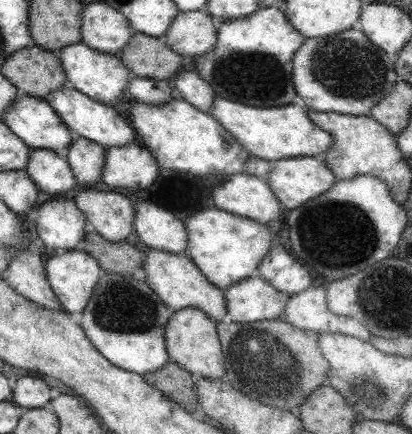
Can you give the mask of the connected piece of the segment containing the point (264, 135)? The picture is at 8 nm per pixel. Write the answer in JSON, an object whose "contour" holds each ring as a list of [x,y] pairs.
{"contour":[[[221,98],[213,99],[211,116],[221,125],[247,152],[261,160],[277,161],[283,158],[312,157],[327,152],[332,138],[309,120],[306,110],[297,105],[273,108],[253,108]]]}

